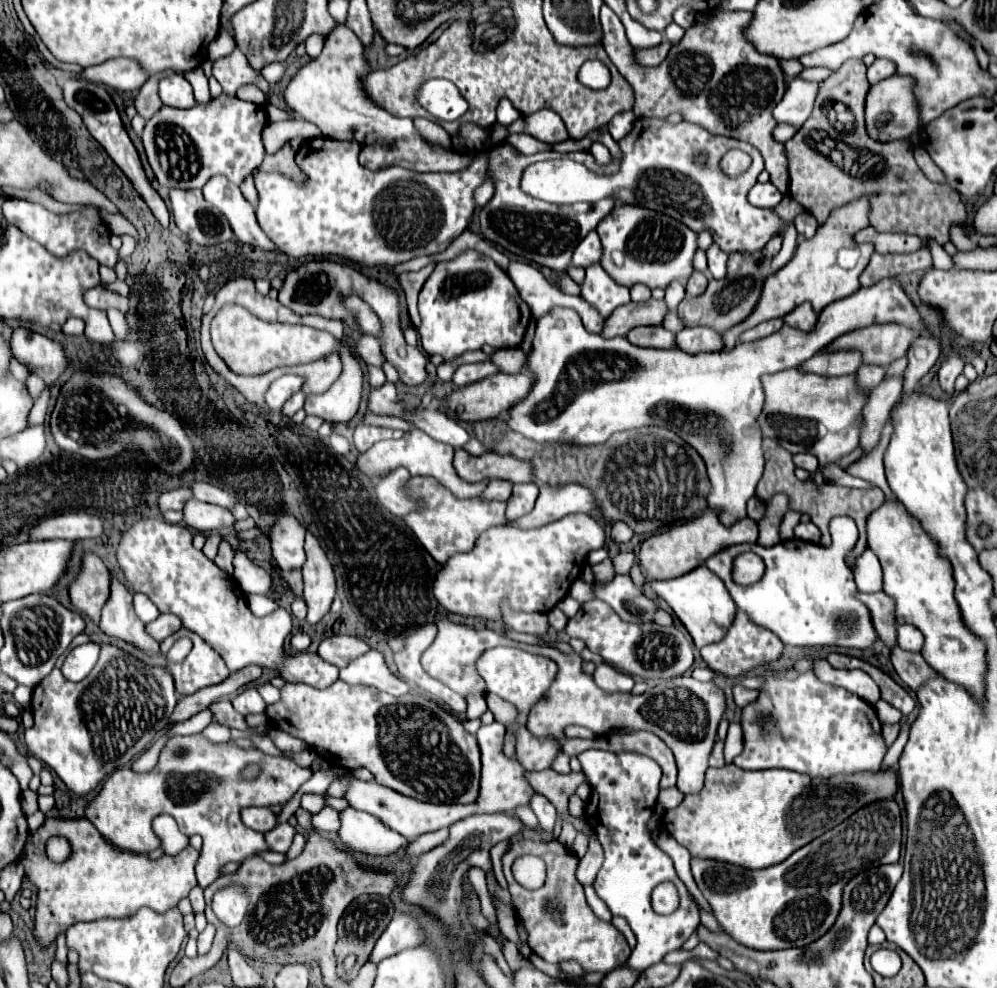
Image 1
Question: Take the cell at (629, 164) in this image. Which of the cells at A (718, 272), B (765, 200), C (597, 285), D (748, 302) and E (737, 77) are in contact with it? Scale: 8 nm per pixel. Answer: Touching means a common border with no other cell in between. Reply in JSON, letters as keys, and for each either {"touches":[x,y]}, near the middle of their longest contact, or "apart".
{"A":{"touches":[720,248]},"B":{"touches":[753,204]},"C":"apart","D":{"touches":[743,252]},"E":{"touches":[729,137]}}

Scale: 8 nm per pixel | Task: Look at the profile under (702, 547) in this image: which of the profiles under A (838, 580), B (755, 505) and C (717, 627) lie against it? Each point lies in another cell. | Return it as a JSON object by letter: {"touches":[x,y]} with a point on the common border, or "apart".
{"A":{"touches":[727,547]},"B":{"touches":[751,519]},"C":{"touches":[676,577]}}

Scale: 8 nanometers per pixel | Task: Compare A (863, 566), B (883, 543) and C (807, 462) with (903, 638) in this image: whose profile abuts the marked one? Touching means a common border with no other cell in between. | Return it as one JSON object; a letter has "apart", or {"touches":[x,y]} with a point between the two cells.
{"A":"apart","B":{"touches":[918,629]},"C":"apart"}

